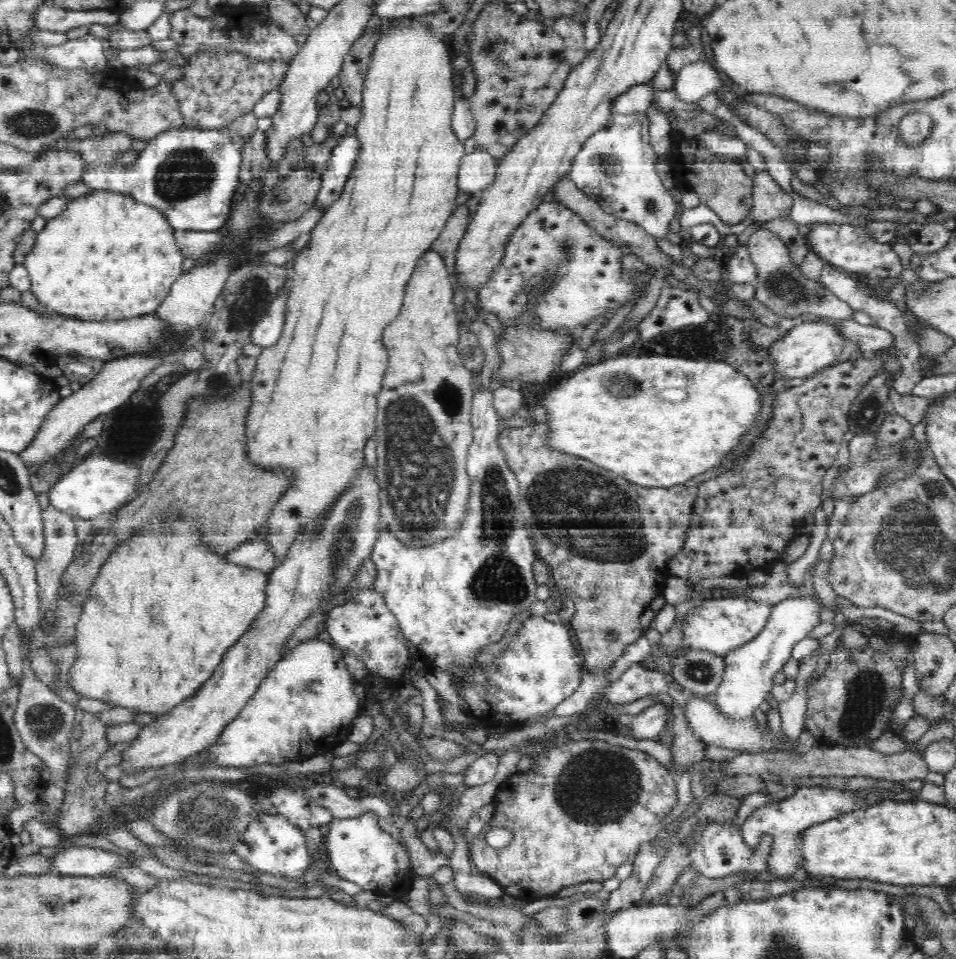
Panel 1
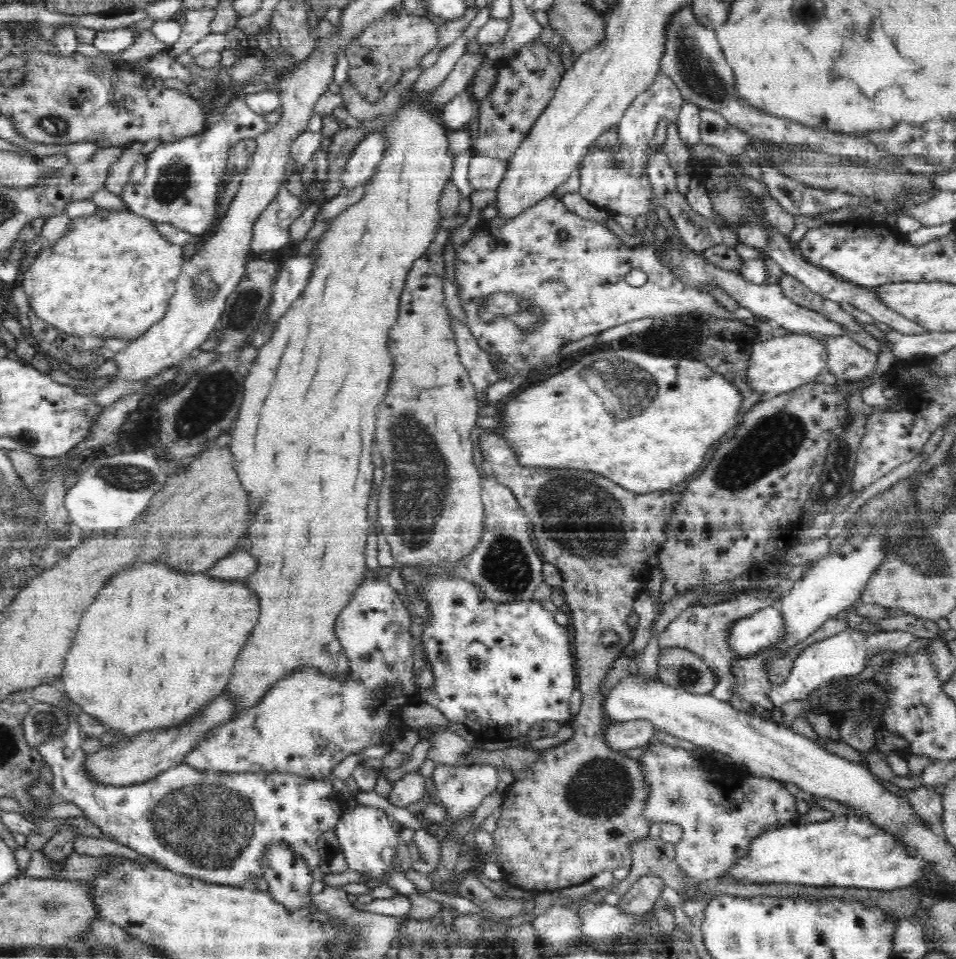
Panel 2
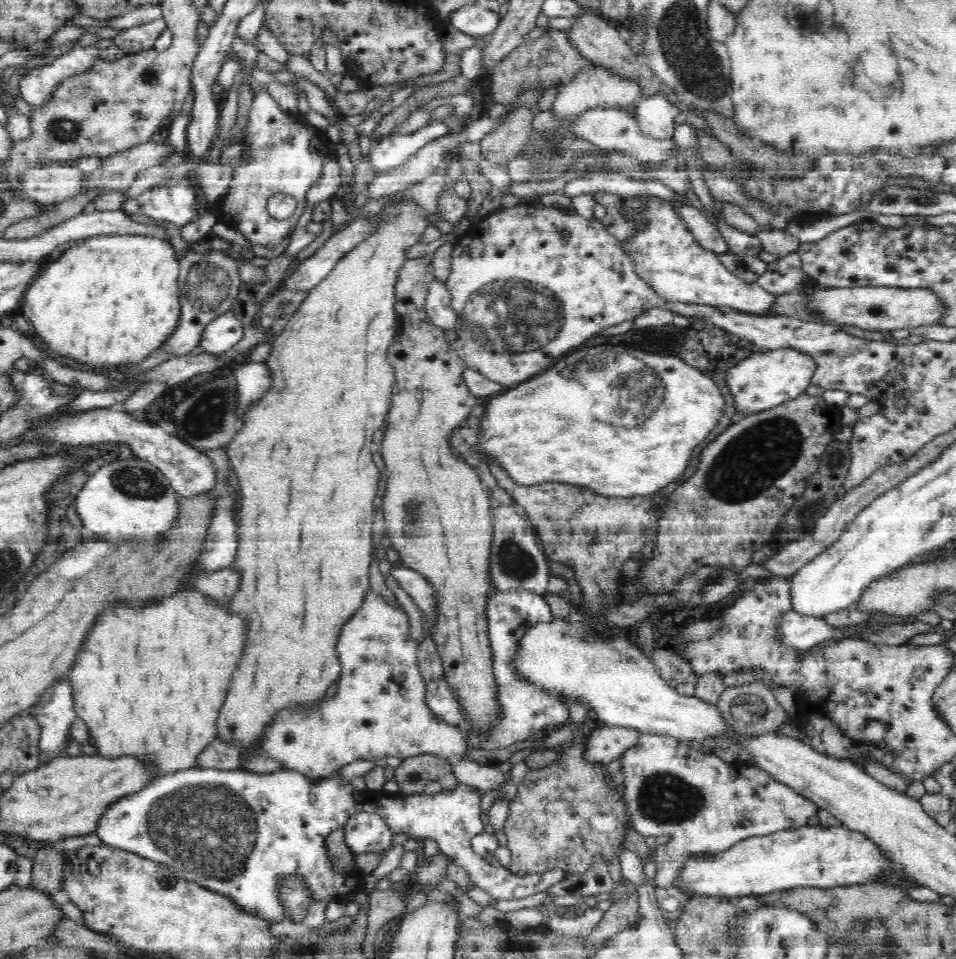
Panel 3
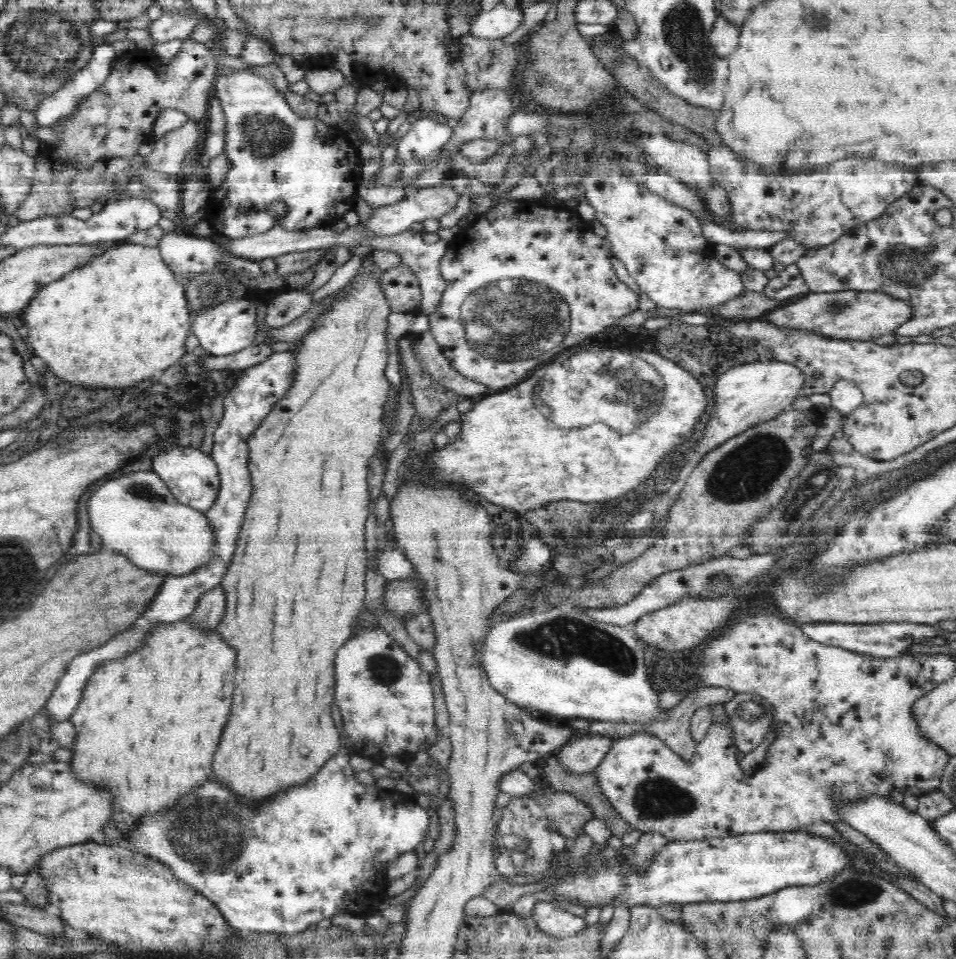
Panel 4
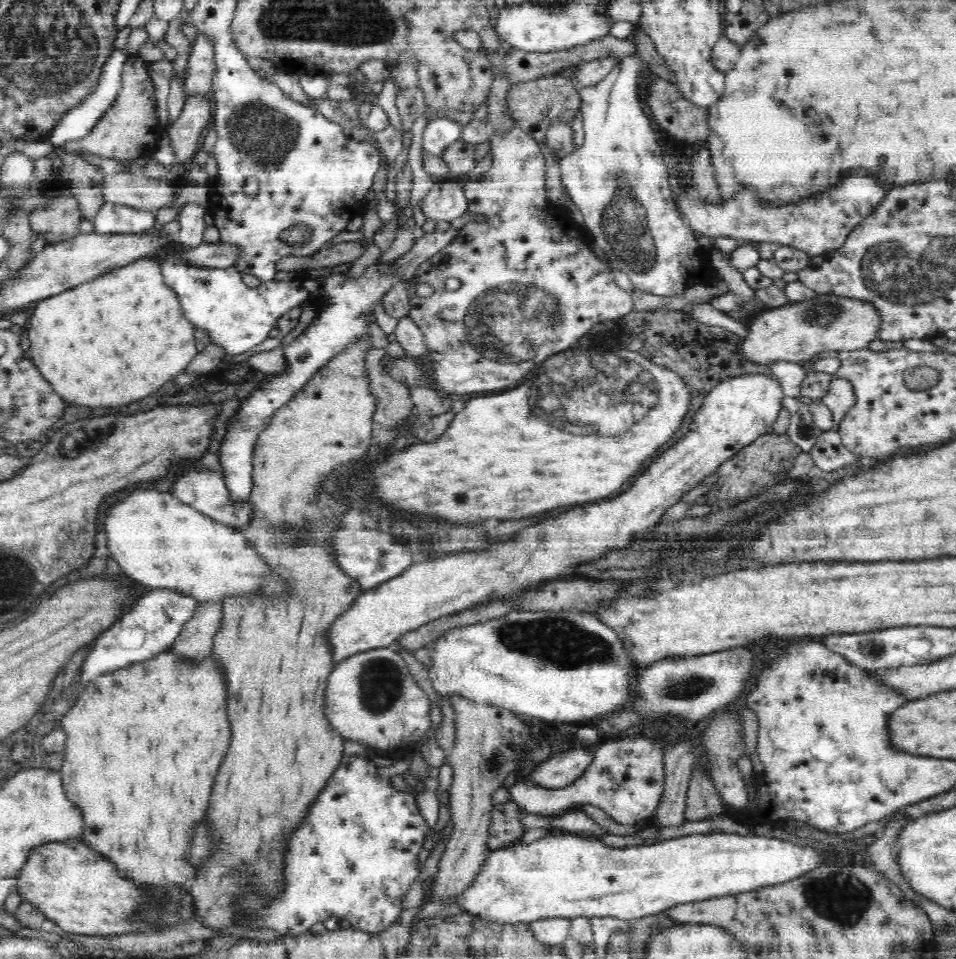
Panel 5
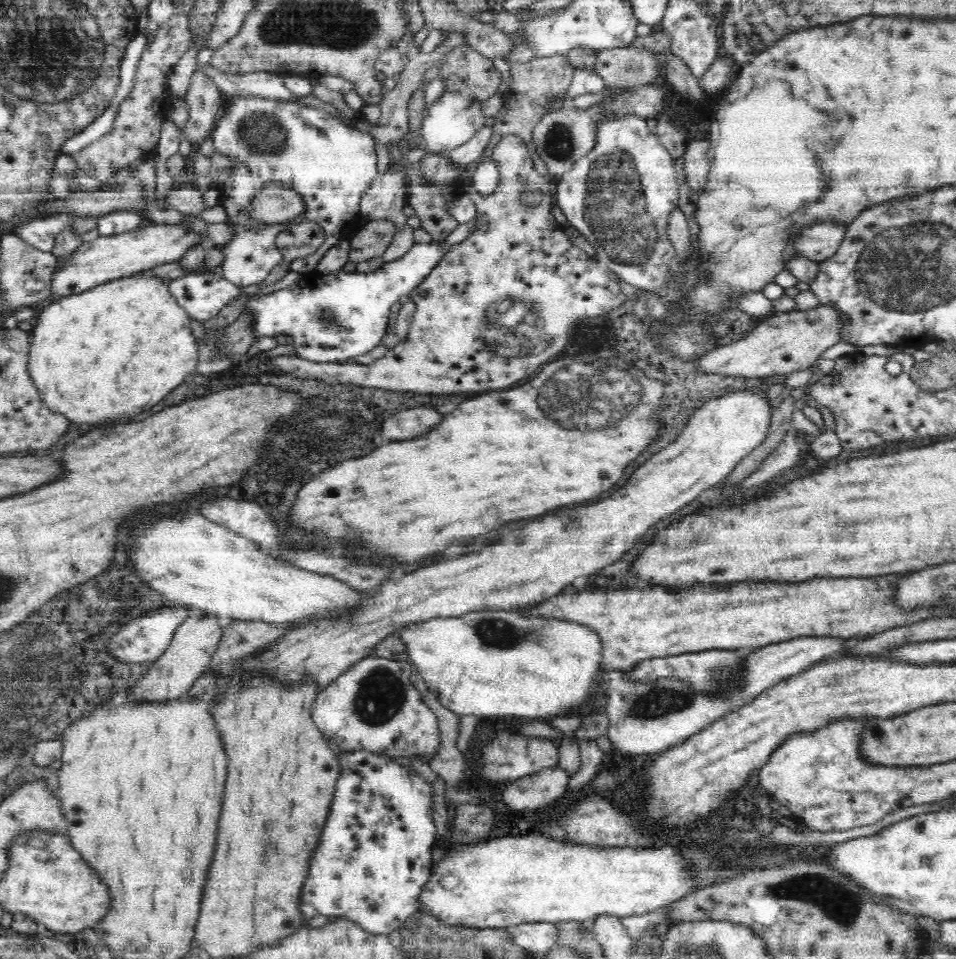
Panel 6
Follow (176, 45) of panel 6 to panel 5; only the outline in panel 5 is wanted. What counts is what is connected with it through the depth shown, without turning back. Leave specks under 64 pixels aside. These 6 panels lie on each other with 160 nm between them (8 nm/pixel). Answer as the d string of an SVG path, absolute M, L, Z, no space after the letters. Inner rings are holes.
M129 54L127 59L122 70L121 89L112 106L86 136L65 143L65 152L74 155L78 155L78 152L96 154L102 158L126 161L138 157L149 158L158 148L158 138L164 134L164 126L156 122L156 95L160 89L152 83L146 62L133 54Z

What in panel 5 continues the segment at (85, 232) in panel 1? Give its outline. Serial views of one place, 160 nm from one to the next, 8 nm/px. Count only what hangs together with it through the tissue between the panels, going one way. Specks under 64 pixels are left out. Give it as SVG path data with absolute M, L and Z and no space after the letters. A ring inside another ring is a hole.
M142 258L142 260L130 263L126 267L110 271L109 274L104 274L100 278L92 280L92 282L82 283L72 290L64 291L60 295L50 296L49 299L37 302L32 316L28 318L27 326L28 342L30 342L27 354L31 362L36 364L42 378L50 383L55 395L58 395L64 403L71 406L100 408L100 406L122 406L122 404L130 404L132 400L142 400L150 392L158 390L160 384L164 384L164 382L172 380L174 376L178 376L192 362L192 358L196 356L196 353L199 352L196 348L197 340L194 337L197 327L185 317L178 295L165 283L158 258Z

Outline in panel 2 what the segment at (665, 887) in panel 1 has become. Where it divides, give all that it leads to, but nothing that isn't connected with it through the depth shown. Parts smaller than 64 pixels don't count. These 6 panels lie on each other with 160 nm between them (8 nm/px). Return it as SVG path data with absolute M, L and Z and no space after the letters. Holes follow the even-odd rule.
M645 875L620 898L616 905L624 915L642 915L652 911L659 902L665 883L656 875Z

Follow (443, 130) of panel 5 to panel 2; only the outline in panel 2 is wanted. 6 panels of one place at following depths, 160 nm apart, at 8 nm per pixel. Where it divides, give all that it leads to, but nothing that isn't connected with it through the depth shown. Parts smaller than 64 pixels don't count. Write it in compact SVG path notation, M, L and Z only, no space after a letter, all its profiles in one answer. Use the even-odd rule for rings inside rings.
M368 133L349 154L340 175L341 188L356 188L376 175L388 146L384 133Z

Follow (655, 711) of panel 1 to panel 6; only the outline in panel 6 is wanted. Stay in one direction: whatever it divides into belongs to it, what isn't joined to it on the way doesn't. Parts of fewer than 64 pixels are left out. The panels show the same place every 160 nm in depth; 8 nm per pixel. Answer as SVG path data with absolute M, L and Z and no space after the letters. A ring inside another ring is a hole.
M558 766L546 768L509 783L501 798L518 814L536 814L566 793L570 777L570 773Z

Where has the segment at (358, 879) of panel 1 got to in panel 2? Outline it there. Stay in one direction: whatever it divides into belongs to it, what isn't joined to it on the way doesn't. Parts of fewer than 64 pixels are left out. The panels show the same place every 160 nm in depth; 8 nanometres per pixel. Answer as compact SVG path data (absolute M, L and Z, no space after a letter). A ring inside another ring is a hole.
M358 805L346 812L338 820L334 832L340 841L342 852L346 857L348 868L368 875L370 879L384 883L392 871L393 854L398 833L392 830L390 819L383 809Z

